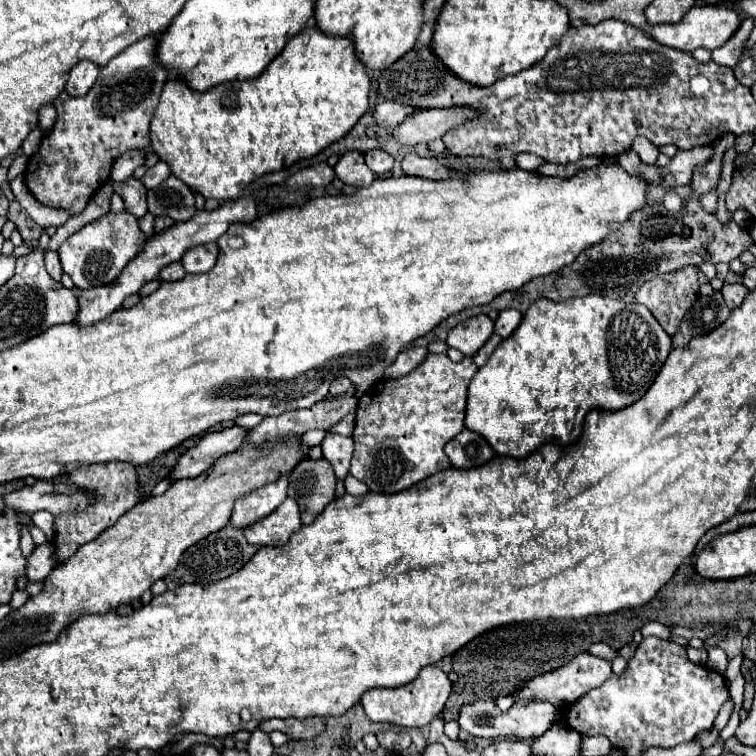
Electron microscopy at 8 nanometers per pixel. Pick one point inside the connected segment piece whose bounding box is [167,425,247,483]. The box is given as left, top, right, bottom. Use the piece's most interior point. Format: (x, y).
(213, 445)

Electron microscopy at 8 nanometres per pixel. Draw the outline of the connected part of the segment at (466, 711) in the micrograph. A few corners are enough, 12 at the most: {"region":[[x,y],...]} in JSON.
{"region":[[495,699],[463,705],[459,729],[479,737],[541,737],[555,705]]}

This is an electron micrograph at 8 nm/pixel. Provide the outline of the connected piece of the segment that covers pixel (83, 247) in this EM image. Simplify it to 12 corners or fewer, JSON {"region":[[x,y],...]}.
{"region":[[131,213],[87,223],[61,247],[79,289],[113,283],[147,243]]}

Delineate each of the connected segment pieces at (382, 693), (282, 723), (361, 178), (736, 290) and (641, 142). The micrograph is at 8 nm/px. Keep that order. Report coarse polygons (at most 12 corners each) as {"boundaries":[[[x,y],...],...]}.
{"boundaries":[[[427,665],[361,705],[371,721],[423,727],[451,693],[447,673]],[[321,717],[269,719],[261,731],[281,731],[293,739],[313,739],[325,729]],[[347,151],[335,165],[345,185],[367,187],[375,179],[363,153]],[[723,285],[721,295],[729,309],[747,297],[745,285]],[[645,137],[633,141],[643,163],[653,165],[659,149]]]}

